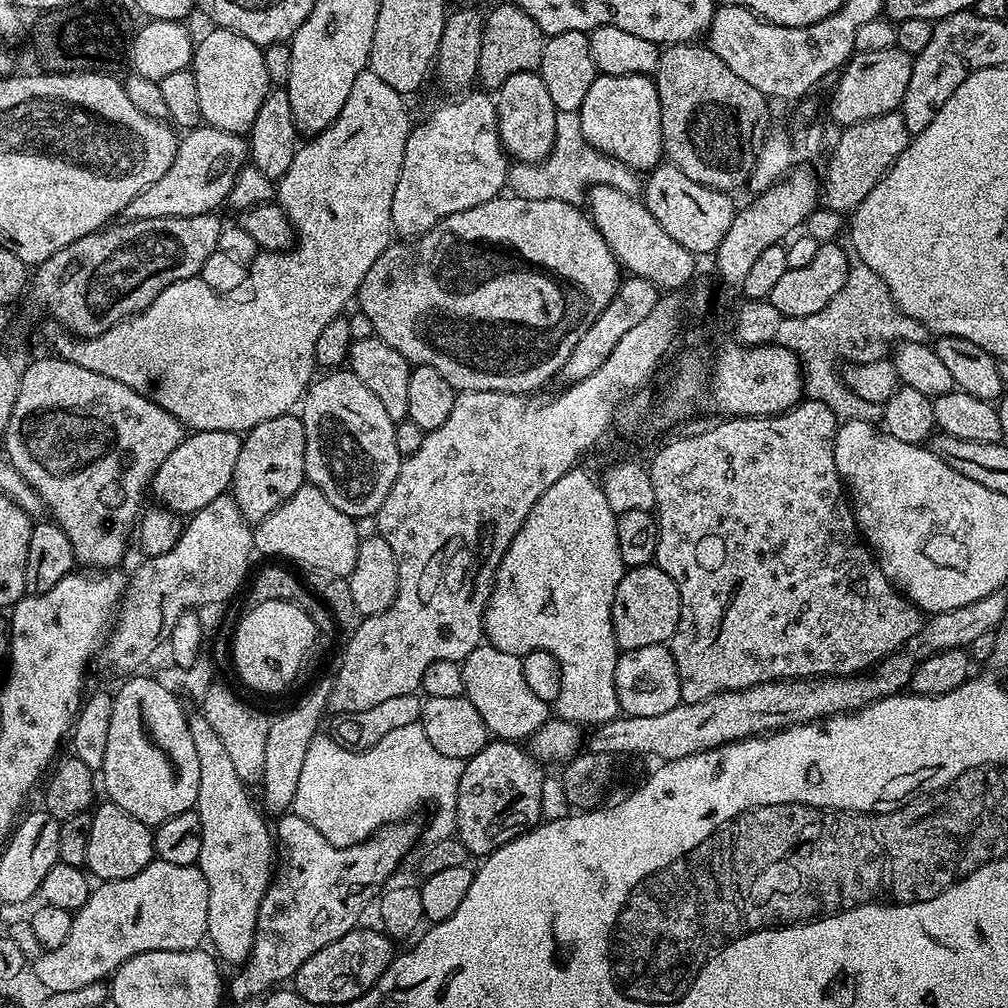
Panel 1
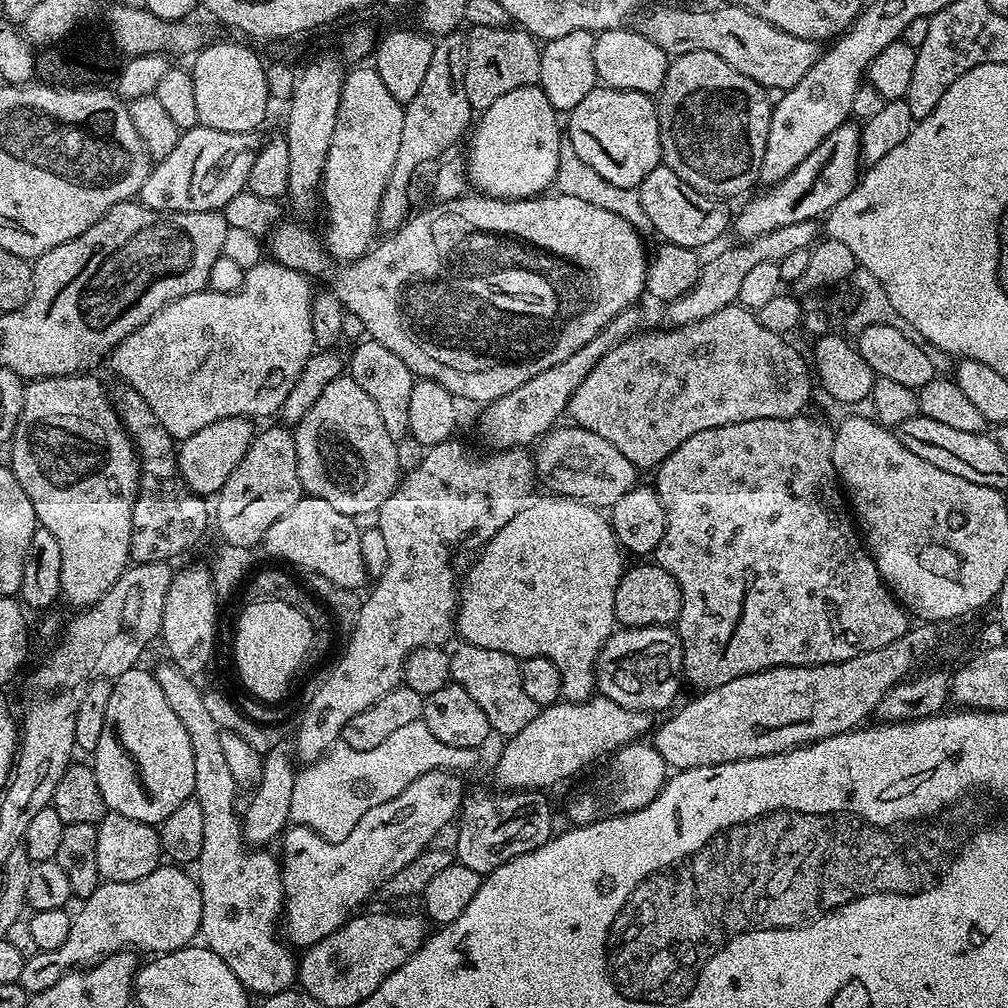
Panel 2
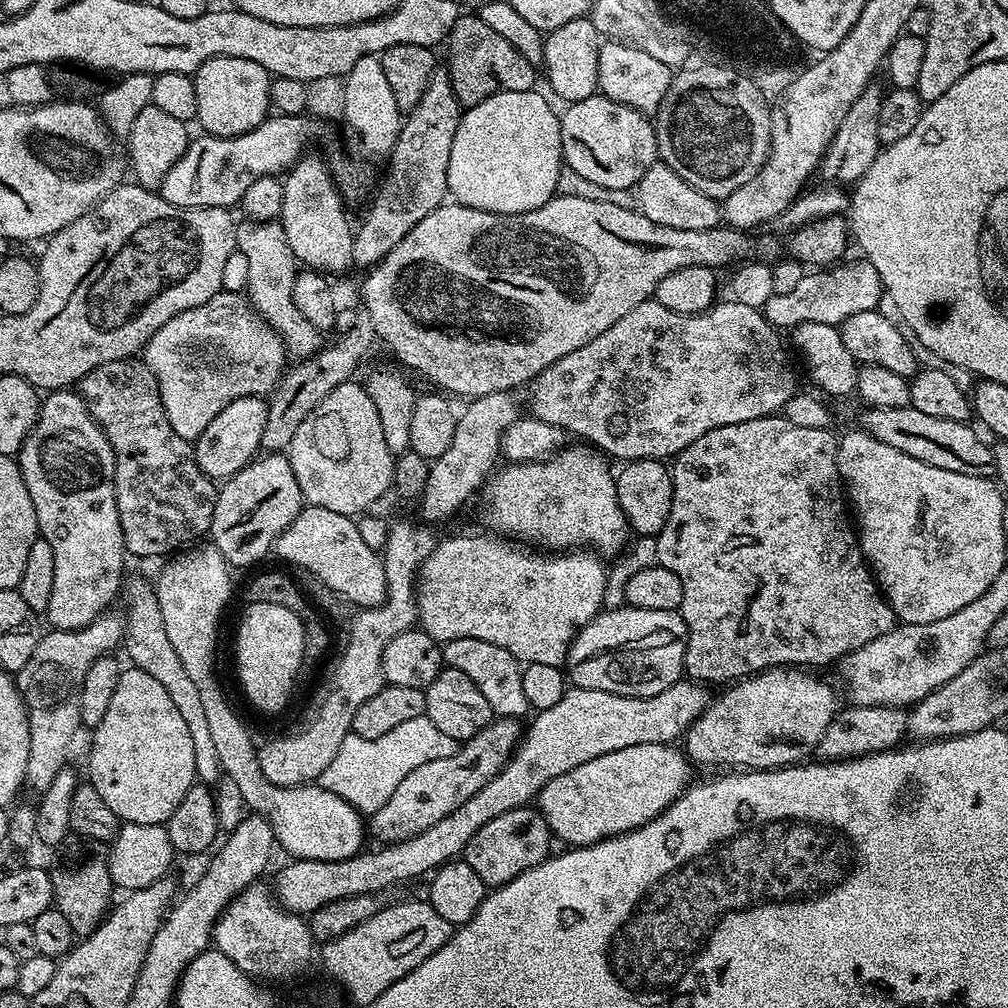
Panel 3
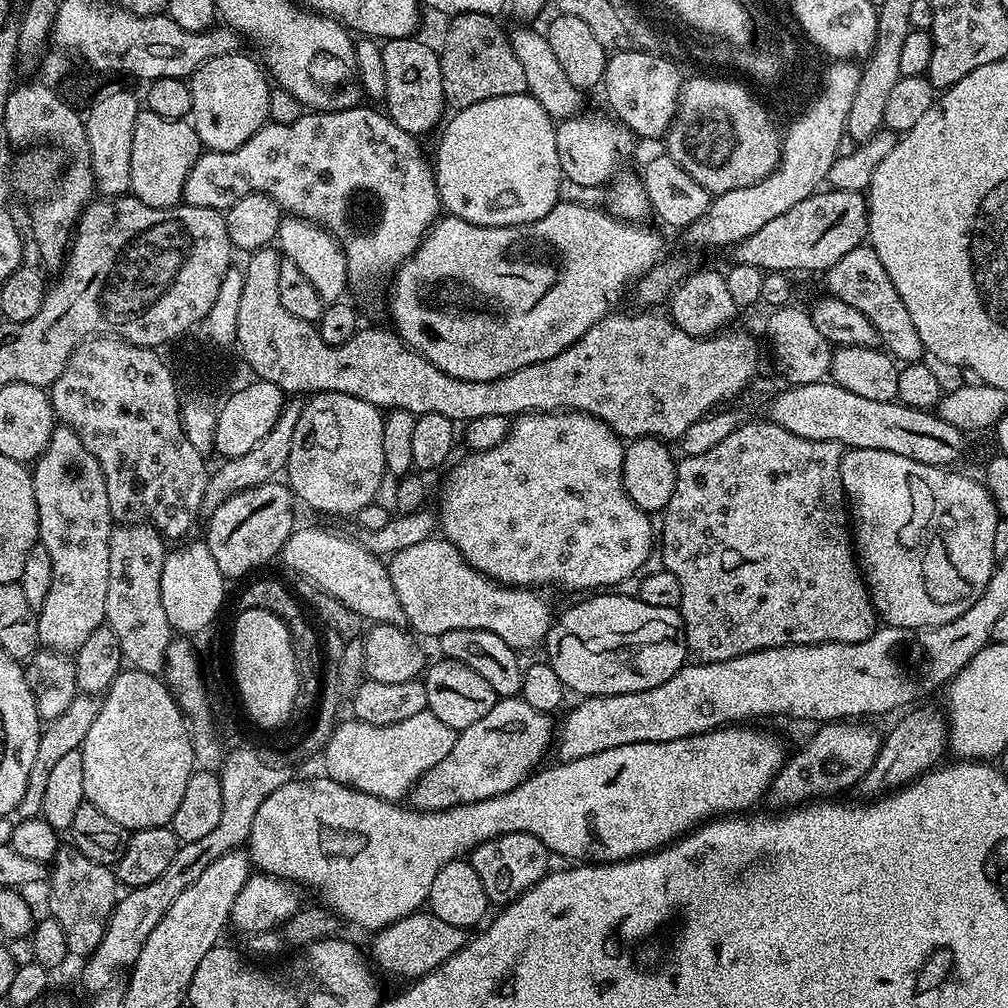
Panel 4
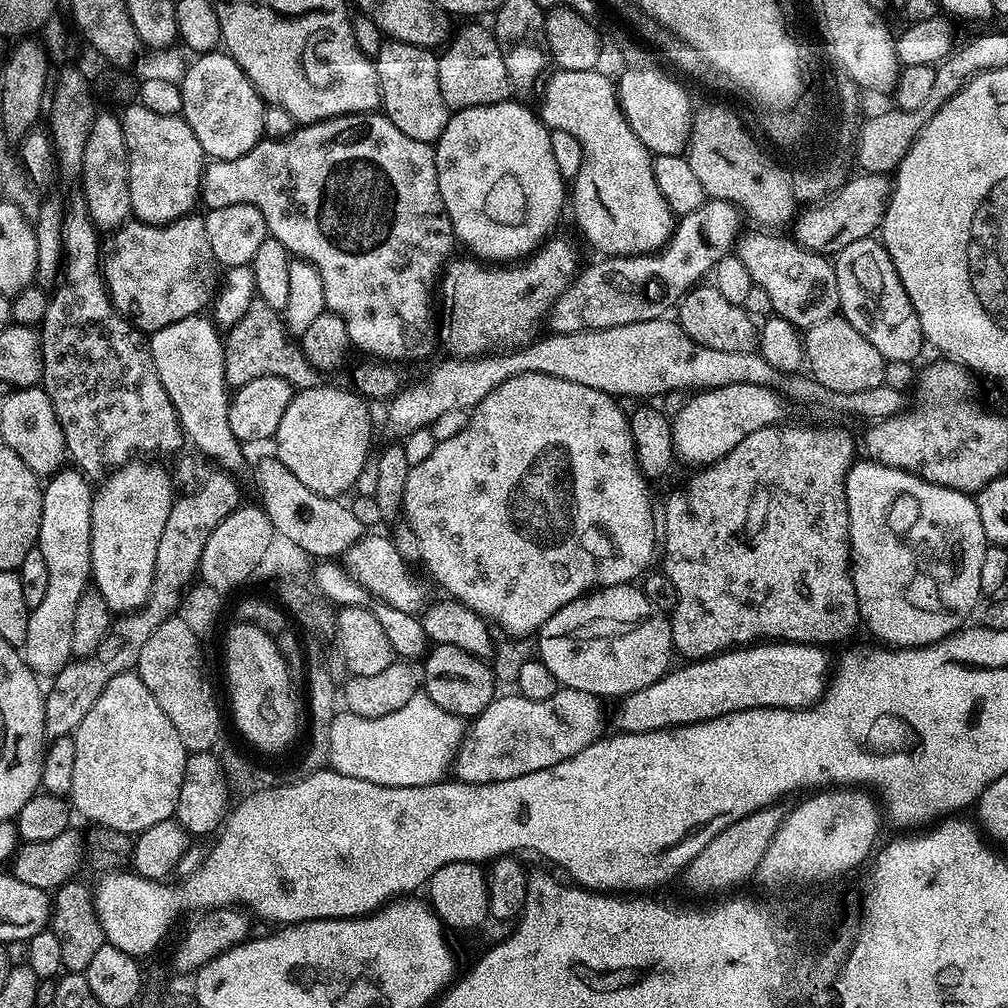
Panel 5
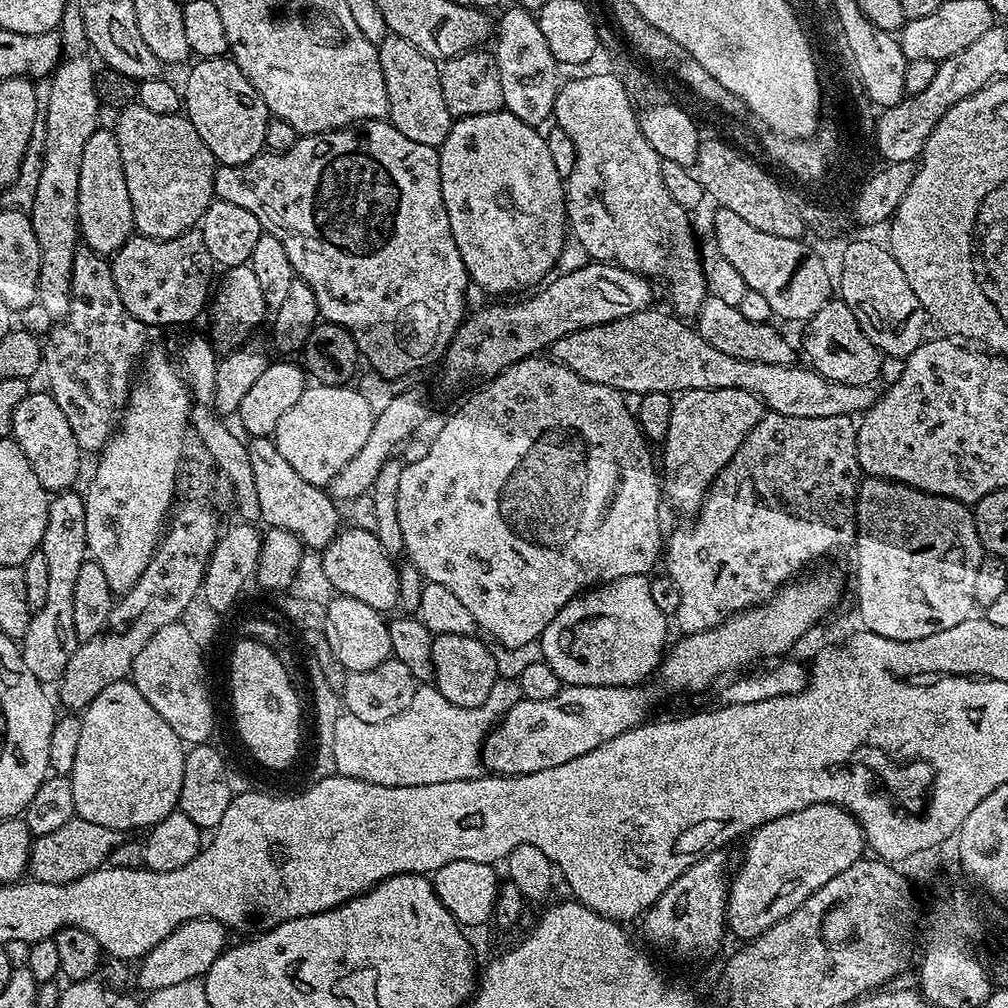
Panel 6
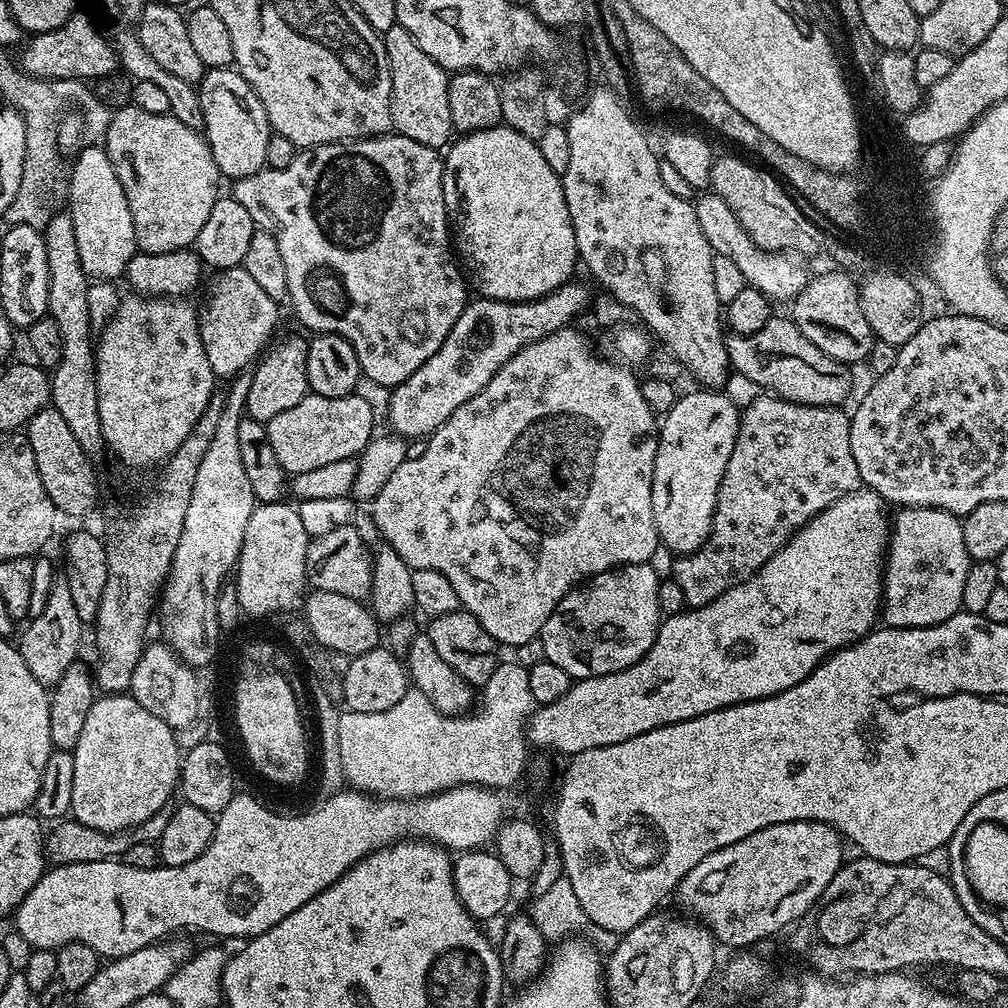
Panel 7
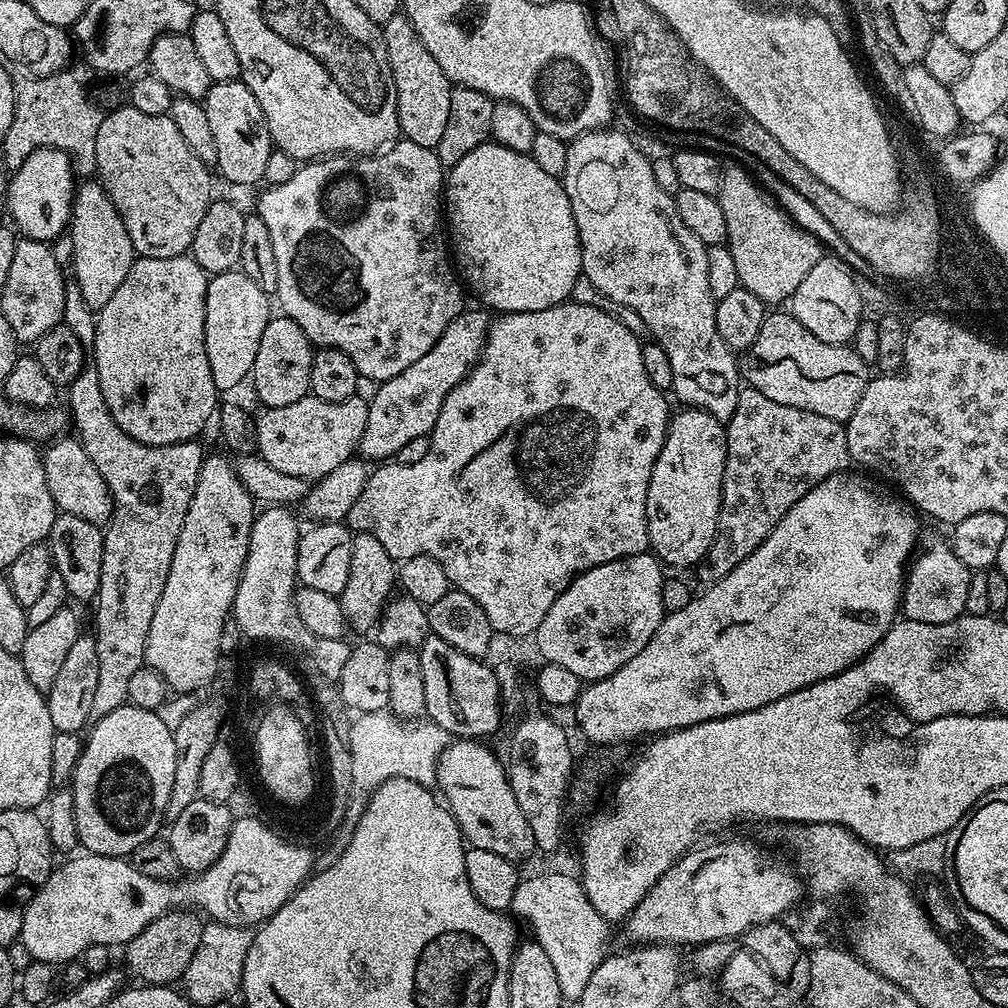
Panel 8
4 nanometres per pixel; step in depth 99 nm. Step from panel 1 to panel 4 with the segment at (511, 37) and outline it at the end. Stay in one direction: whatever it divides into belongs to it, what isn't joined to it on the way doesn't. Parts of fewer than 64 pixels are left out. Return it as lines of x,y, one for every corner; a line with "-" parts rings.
473,12
459,13
447,21
448,29
444,32
444,45
439,45
440,65
442,66
442,90
444,103
449,109
459,110
474,106
474,102
486,102
486,98
506,98
522,96
527,93
525,71
518,55
514,54
509,40
509,33
500,29
499,19
486,14

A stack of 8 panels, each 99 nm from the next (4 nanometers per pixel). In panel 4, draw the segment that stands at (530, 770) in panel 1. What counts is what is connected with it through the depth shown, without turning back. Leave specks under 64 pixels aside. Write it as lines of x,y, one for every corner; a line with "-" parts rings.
525,832
490,838
477,848
473,848
470,853
474,874
478,874
479,880
482,881
482,890
486,890
486,898
492,906
513,904
523,892
534,887
543,876
548,875
550,871
548,859
550,859
548,848
537,836

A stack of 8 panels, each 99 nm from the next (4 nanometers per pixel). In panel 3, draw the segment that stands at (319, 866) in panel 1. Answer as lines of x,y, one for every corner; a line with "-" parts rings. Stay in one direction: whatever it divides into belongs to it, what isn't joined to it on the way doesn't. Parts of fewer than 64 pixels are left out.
516,718
493,719
478,734
463,741
462,746
450,754
450,758
434,758
434,762
422,762
422,766
410,770
410,774
398,782
394,794
390,794
386,806
371,813
371,835
373,832
380,842
409,840
422,834
422,830
430,830
434,822
442,822
446,814
454,814
458,806
474,798
474,794
478,794
490,778
503,770
521,740
520,724
521,721

